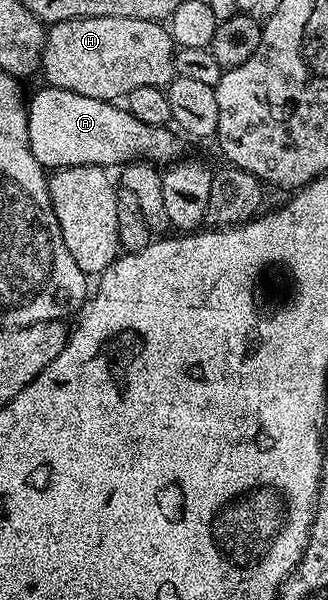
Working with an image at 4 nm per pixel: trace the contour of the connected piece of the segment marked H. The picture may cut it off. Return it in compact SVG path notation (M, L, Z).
M123 17L68 19L47 28L40 73L46 76L47 86L118 103L136 87L161 89L169 85L176 76L175 48L169 28L157 21Z

